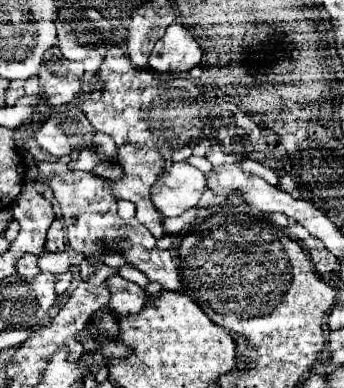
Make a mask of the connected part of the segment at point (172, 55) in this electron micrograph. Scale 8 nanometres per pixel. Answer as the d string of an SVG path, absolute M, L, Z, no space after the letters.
M172 23L166 29L164 37L158 39L158 43L154 45L148 67L160 75L182 73L200 65L200 59L202 59L202 49L192 37L192 33L186 27Z

